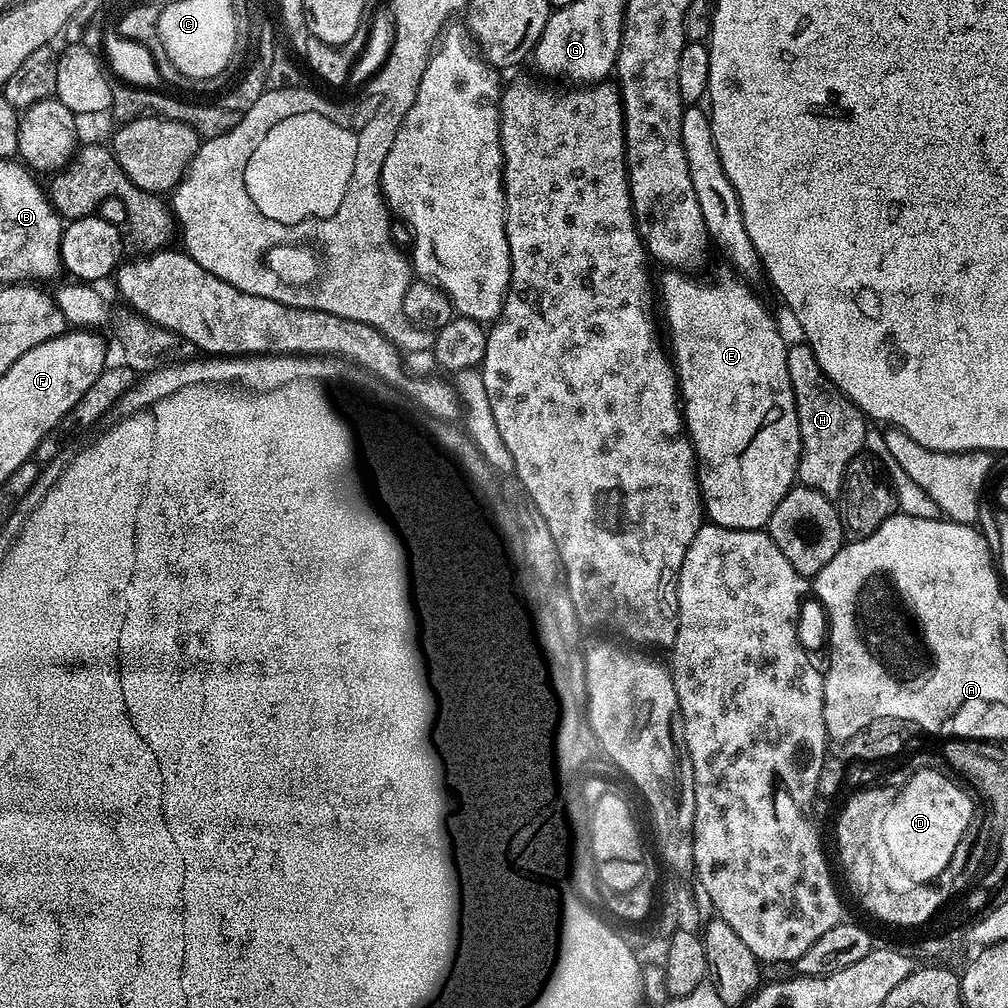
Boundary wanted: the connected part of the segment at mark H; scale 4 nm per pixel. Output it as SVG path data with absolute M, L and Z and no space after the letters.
M799 347L788 348L785 364L786 384L792 393L796 432L800 436L800 455L796 457L796 480L803 487L812 488L821 497L839 497L848 464L863 453L860 451L864 448L865 421L839 395L833 394L825 387L818 375L812 353L807 347Z

